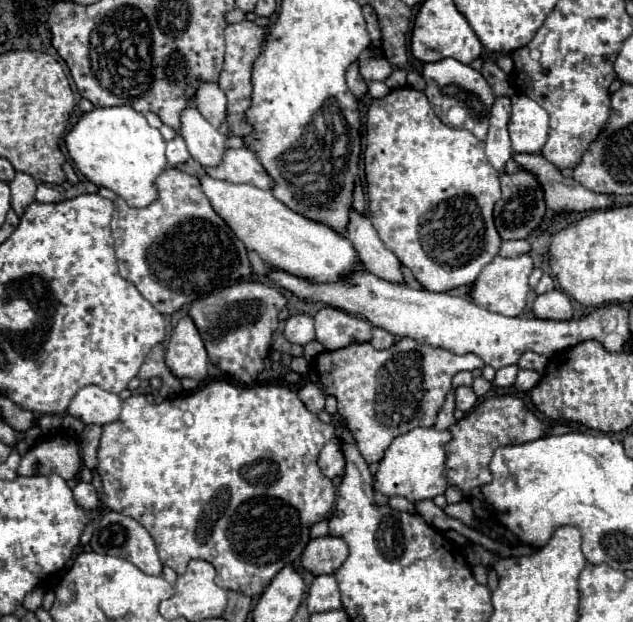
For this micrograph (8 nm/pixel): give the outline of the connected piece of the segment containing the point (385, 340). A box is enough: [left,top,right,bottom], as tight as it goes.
[372,328,394,350]

